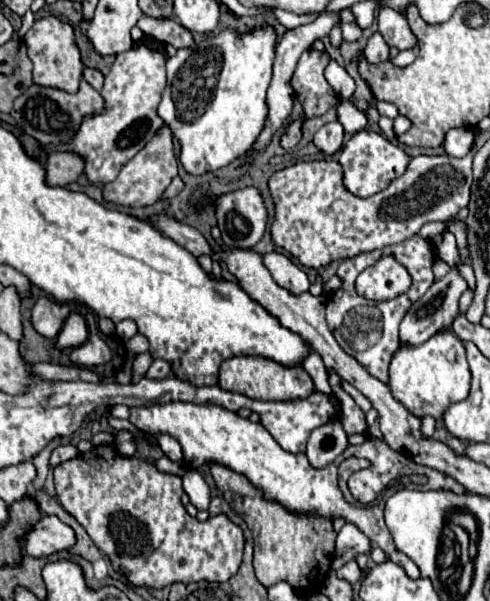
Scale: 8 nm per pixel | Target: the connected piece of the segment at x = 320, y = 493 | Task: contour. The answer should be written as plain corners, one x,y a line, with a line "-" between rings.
172,401
172,403
166,403
166,405
150,405
150,407
130,407
130,421
138,427
138,429
148,429
152,433
168,433
172,435
180,445
182,445
182,451
184,451
184,463
188,469
194,469
202,463
210,463
210,461
216,461
216,463
222,463
224,467
230,467
232,471
236,473
242,473
246,475
256,487
262,487
264,489
264,495
268,499
274,499
278,503
282,503
286,509
294,511
294,513
316,513
316,515
324,515
324,517
344,517
346,521
354,523
360,527
360,531
378,547
382,547
386,553
388,553
388,559
398,563
400,567
404,567
404,571
408,573
408,577
412,579
418,579
420,577
420,571
416,569
414,561
404,557
404,553
396,553
396,545
392,545
392,535
388,533
388,527
384,523
384,501
376,503
376,505
364,505
364,507
356,507
356,505
350,505
340,487
338,487
338,463
340,463
340,457
336,461
332,461
332,465
324,467
324,469
312,469
312,465
308,463
306,455
304,453
288,453
284,451
276,441
274,437
260,425
260,423
252,423
250,419
242,419
238,413
234,411
228,411
220,405
196,405
196,403
182,403
182,401

